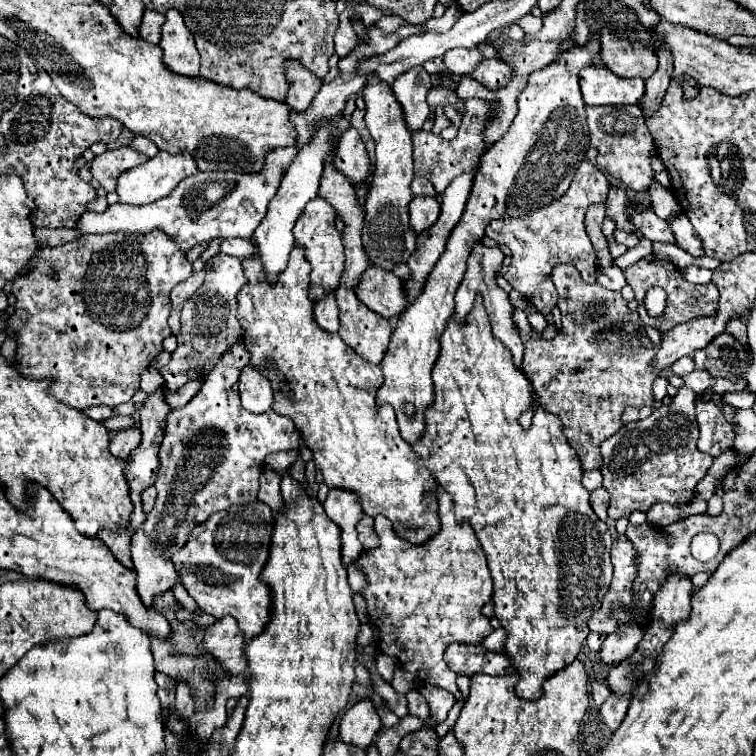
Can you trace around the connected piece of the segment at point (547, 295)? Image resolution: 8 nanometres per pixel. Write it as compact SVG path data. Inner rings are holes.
M584 159L578 167L578 173L570 185L570 189L552 205L538 209L532 215L524 215L524 219L500 219L492 221L486 227L486 235L498 243L504 243L512 251L512 263L500 269L500 275L520 291L542 315L548 315L556 307L556 289L550 279L552 267L560 263L574 265L586 283L596 281L596 253L586 235L584 215L588 205L604 203L608 195L610 183L606 175L588 159Z

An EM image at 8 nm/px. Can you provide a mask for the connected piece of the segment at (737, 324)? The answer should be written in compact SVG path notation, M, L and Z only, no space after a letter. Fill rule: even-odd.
M738 317L738 319L730 319L726 325L726 333L734 335L734 339L738 339L742 345L748 345L746 341L746 323Z

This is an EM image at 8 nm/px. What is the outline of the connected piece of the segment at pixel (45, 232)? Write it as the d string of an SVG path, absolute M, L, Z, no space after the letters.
M36 229L36 237L40 237L42 243L56 247L56 245L64 245L68 241L82 237L82 231L78 229Z

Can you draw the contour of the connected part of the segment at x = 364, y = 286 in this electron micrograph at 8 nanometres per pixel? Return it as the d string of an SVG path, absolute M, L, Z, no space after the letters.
M372 264L362 275L362 281L356 285L356 295L368 309L384 319L398 317L408 305L404 281L394 273L380 271L380 267Z

